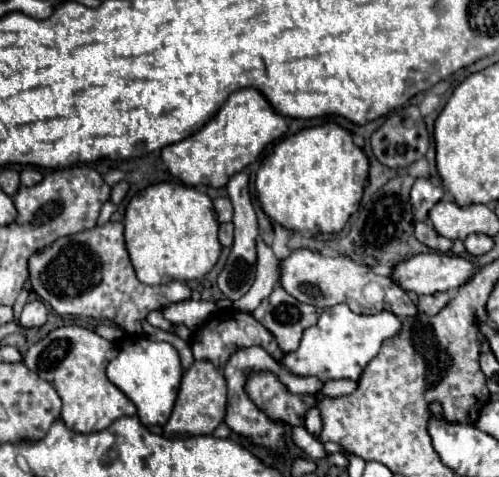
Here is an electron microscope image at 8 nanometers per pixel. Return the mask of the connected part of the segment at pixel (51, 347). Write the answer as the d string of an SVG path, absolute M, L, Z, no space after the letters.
M61 326L51 330L37 344L29 346L23 362L39 378L53 384L53 388L63 400L61 420L67 424L67 428L89 434L105 430L117 418L133 416L137 412L135 404L105 376L105 368L115 356L115 344L101 338L97 332L83 326Z

